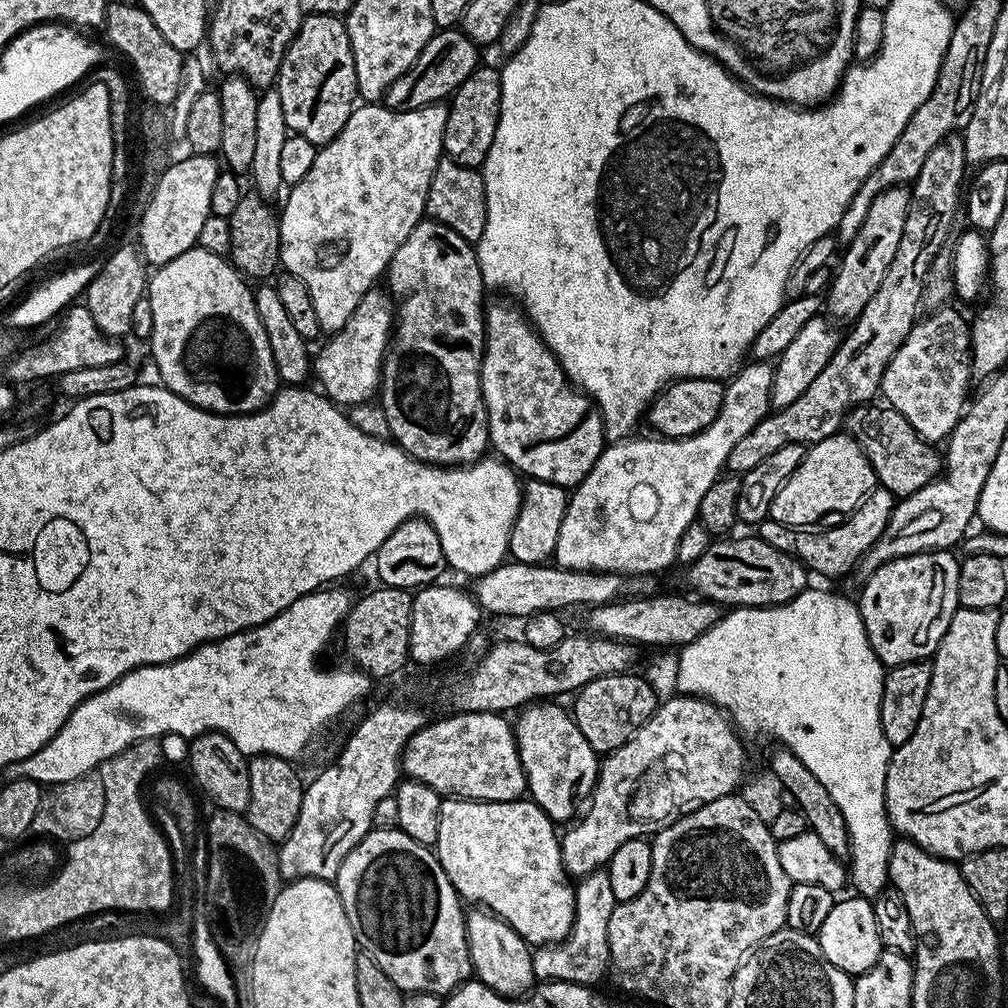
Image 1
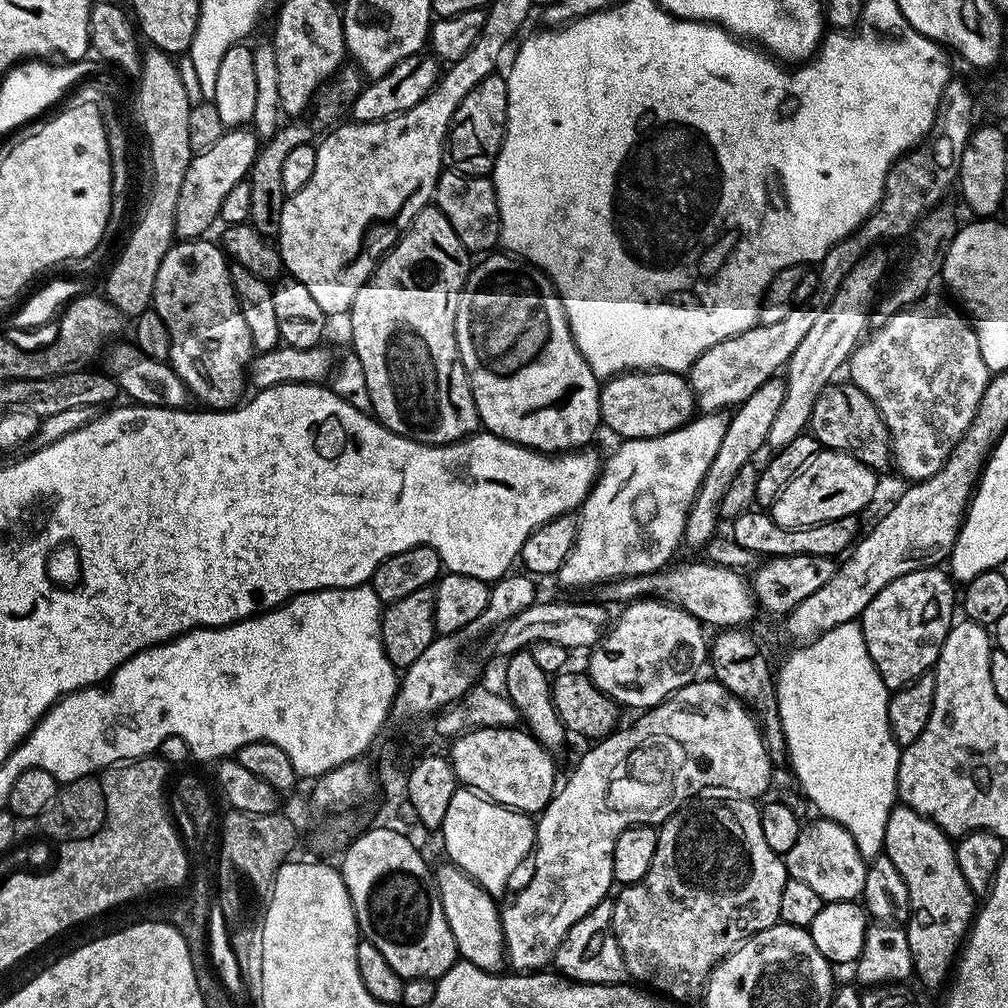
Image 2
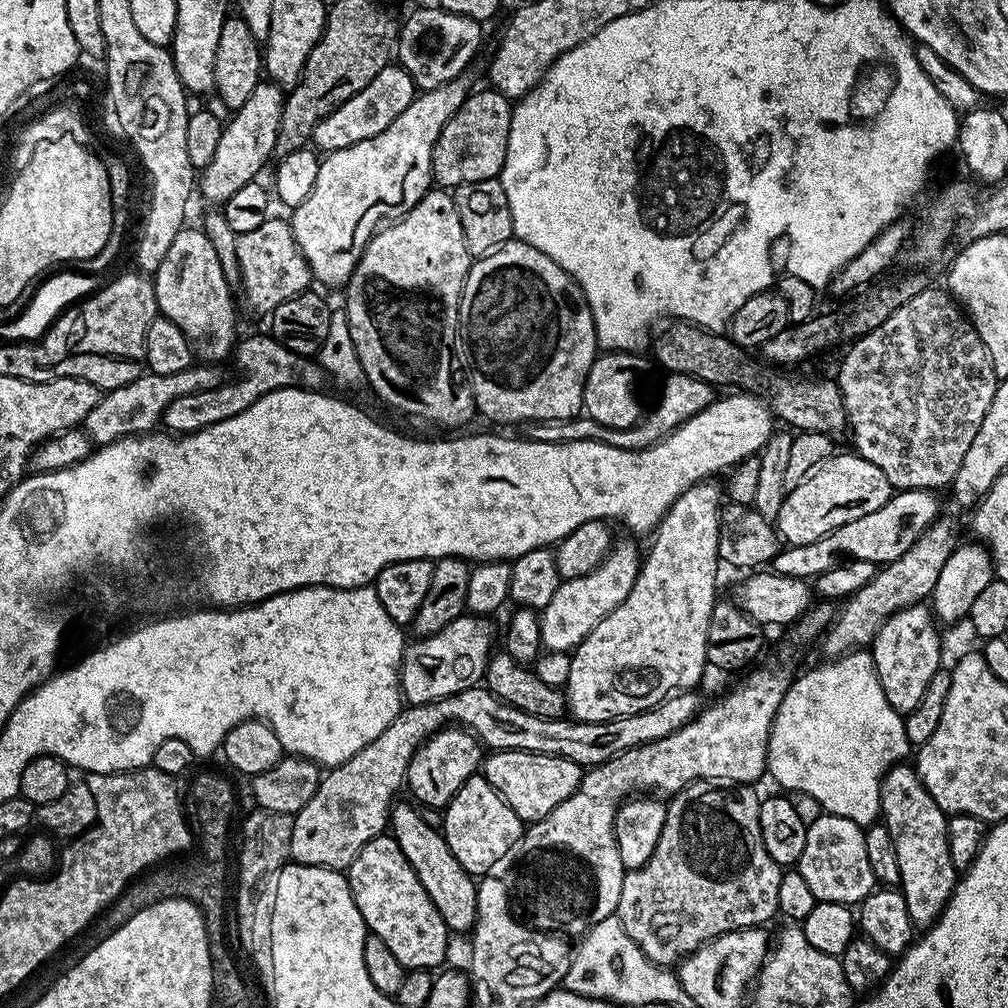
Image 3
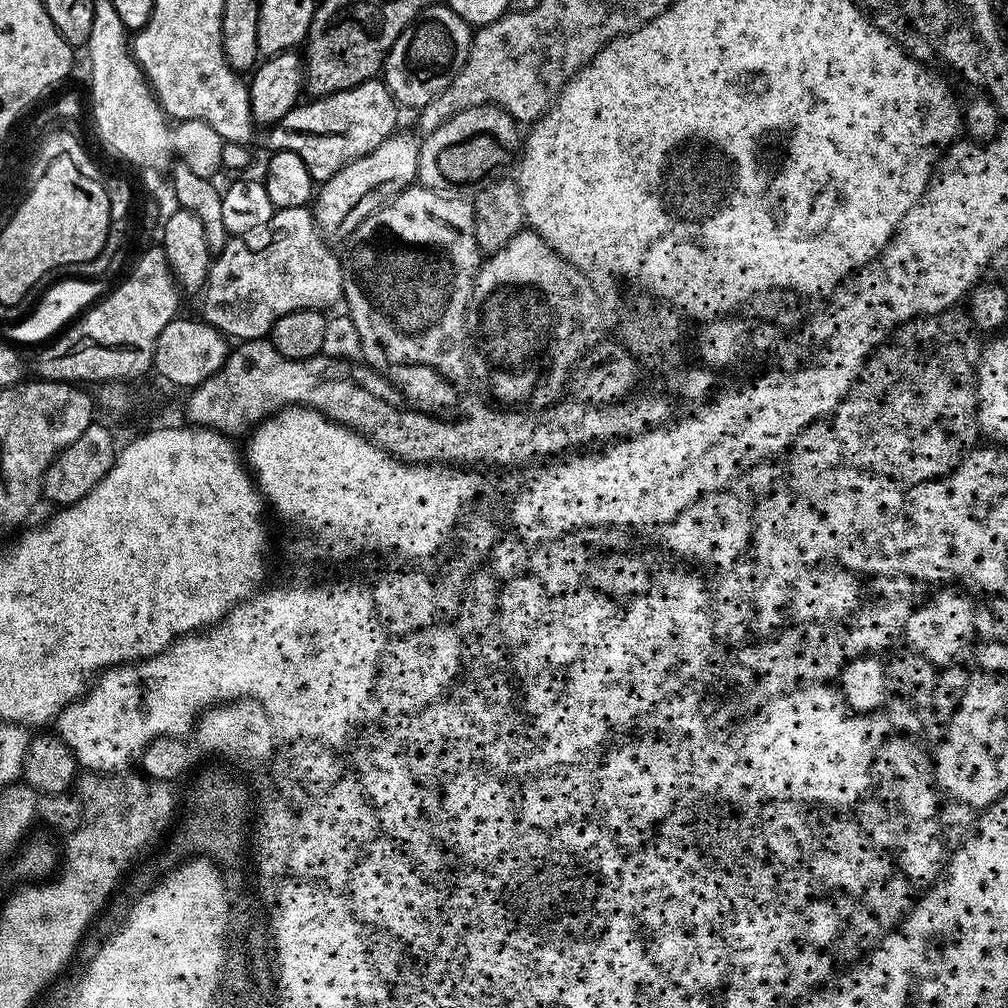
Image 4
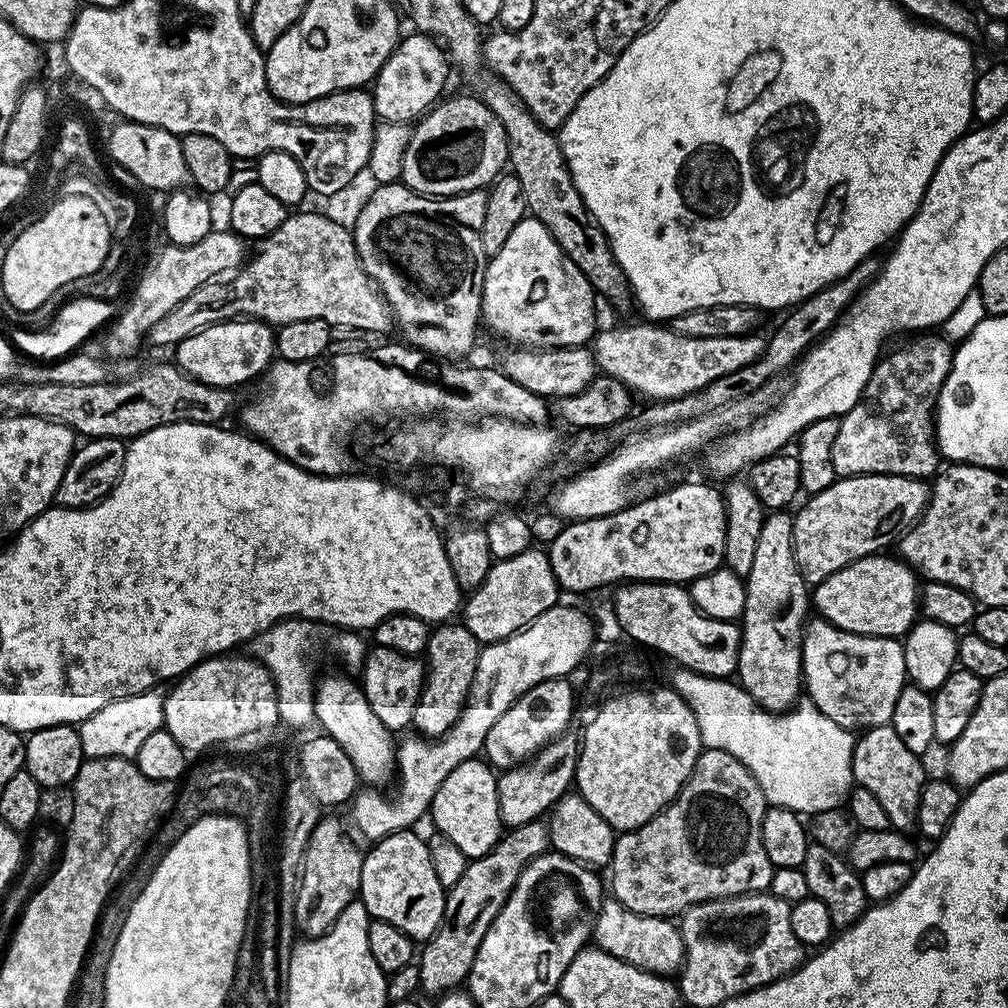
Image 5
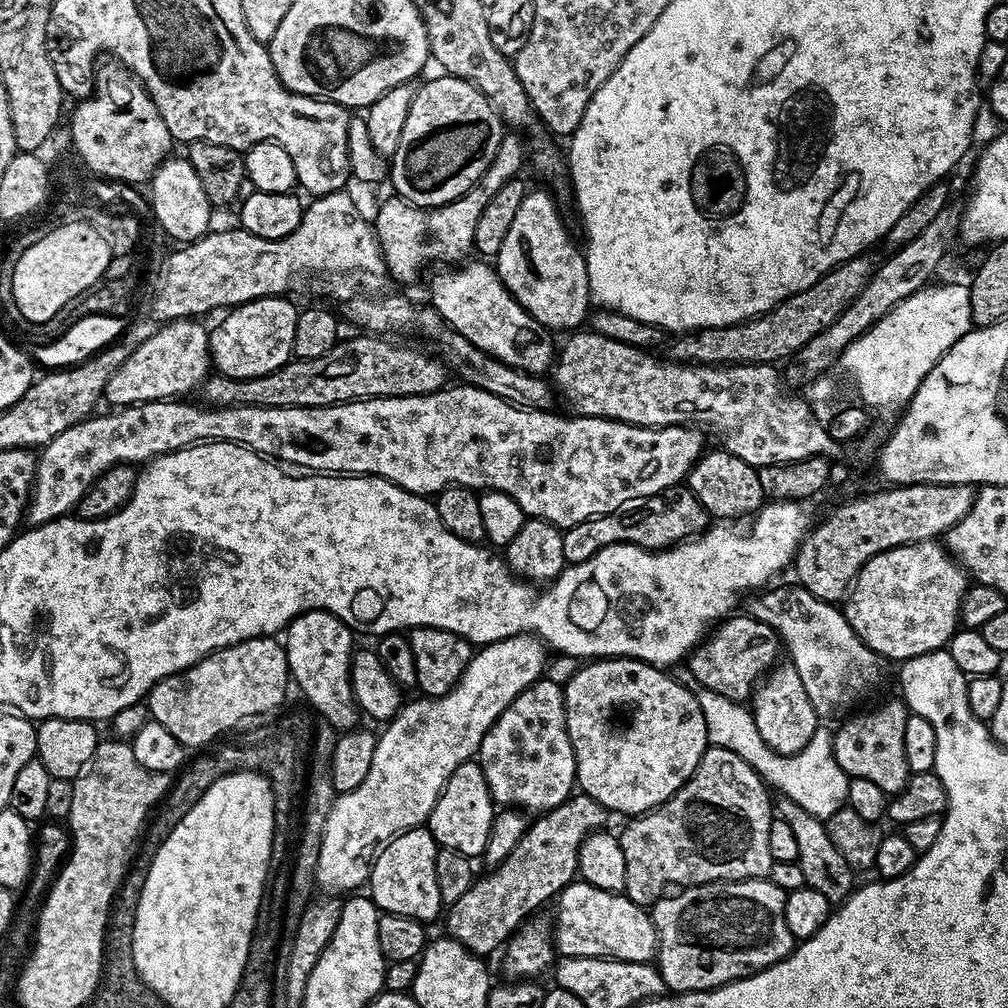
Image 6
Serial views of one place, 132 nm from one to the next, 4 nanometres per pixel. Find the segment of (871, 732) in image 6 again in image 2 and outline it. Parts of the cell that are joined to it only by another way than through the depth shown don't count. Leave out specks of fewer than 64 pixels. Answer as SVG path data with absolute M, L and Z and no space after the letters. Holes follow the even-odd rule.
M897 803L886 822L883 855L888 856L890 861L894 862L894 867L902 876L908 891L906 912L907 916L909 916L908 924L906 923L906 931L910 938L912 966L915 975L918 980L920 976L921 982L928 988L936 988L940 983L943 985L949 979L950 969L961 951L978 911L977 897L970 890L966 878L962 878L962 870L958 866L958 858L956 857L953 841L933 820L918 814L918 810L907 808L905 804Z

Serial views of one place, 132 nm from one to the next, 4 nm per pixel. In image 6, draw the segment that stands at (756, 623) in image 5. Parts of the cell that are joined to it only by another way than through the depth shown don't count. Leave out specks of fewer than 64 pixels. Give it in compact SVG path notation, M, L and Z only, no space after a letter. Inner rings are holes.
M791 662L777 663L761 679L750 700L750 711L758 726L758 734L762 734L762 742L770 750L783 756L798 754L810 738L814 738L818 727L818 717L811 705L810 697L799 677L798 670Z

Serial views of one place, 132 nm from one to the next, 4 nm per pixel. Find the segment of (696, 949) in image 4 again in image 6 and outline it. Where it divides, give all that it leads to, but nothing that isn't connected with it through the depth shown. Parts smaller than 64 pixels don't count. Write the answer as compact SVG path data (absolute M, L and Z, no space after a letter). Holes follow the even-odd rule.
M573 882L560 891L555 904L554 948L561 957L603 956L605 960L643 964L657 959L658 941L652 917L626 894L607 892L598 886Z

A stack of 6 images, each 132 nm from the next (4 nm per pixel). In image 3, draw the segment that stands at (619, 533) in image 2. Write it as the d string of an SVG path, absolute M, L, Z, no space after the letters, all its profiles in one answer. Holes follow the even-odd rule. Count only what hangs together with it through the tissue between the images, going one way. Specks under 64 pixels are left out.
M617 543L608 557L590 574L582 578L565 580L554 590L554 598L540 616L540 643L547 651L571 653L630 594L634 582L640 577L642 552L632 544Z

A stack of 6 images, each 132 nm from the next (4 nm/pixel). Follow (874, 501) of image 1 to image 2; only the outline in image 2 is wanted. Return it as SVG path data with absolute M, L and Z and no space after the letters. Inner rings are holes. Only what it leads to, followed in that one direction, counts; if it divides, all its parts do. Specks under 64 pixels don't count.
M753 510L731 521L730 535L734 542L738 542L738 546L742 546L745 550L754 550L757 558L793 556L794 554L814 554L836 558L847 553L855 545L858 533L861 531L858 521L856 516L847 516L838 518L834 522L815 524L809 528L783 528L778 526L778 522L772 520L767 511Z

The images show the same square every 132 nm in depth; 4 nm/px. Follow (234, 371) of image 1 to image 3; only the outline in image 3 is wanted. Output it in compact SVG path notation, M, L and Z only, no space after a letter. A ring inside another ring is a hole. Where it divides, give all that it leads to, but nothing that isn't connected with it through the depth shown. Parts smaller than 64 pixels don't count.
M186 226L174 238L170 250L166 250L166 258L162 258L162 266L154 273L156 286L156 307L159 315L166 317L192 344L193 353L204 362L220 362L224 355L233 351L237 343L236 308L232 305L233 289L228 287L226 278L222 278L222 265L218 263L218 254L214 254L214 246L210 246L210 238L199 227Z

